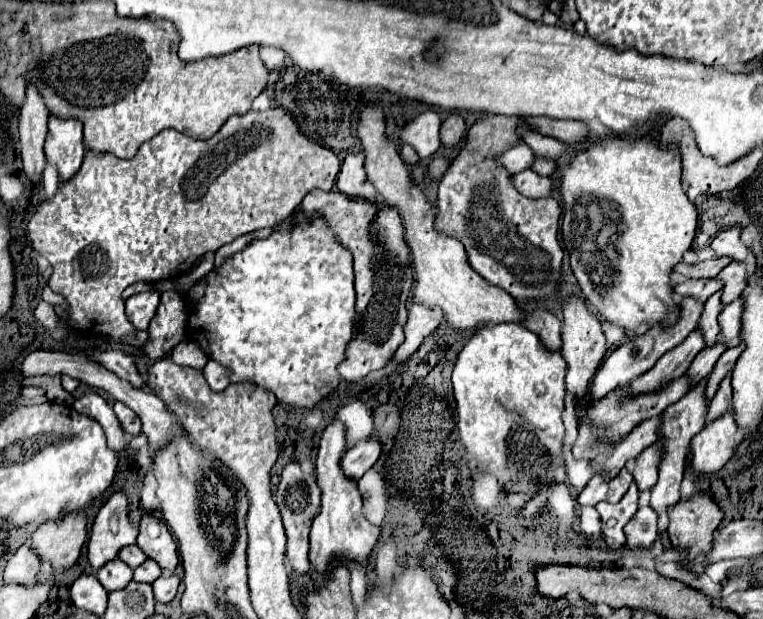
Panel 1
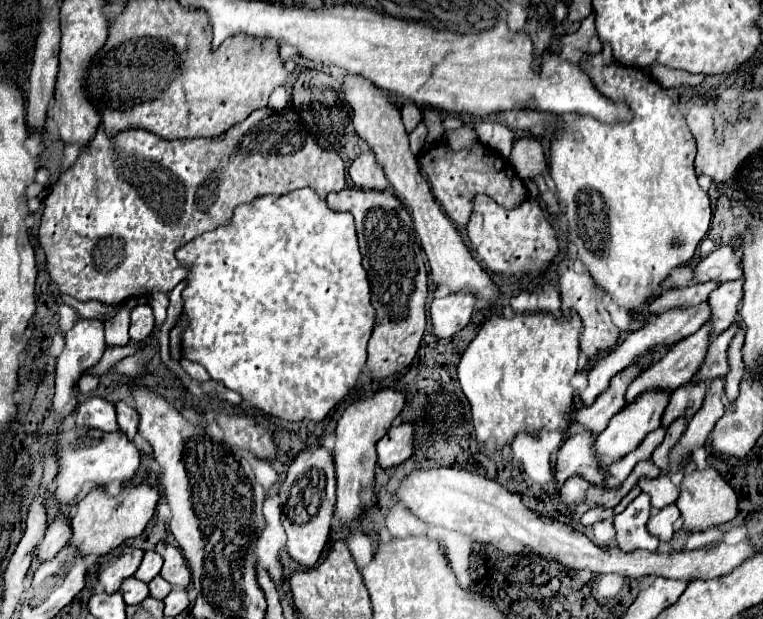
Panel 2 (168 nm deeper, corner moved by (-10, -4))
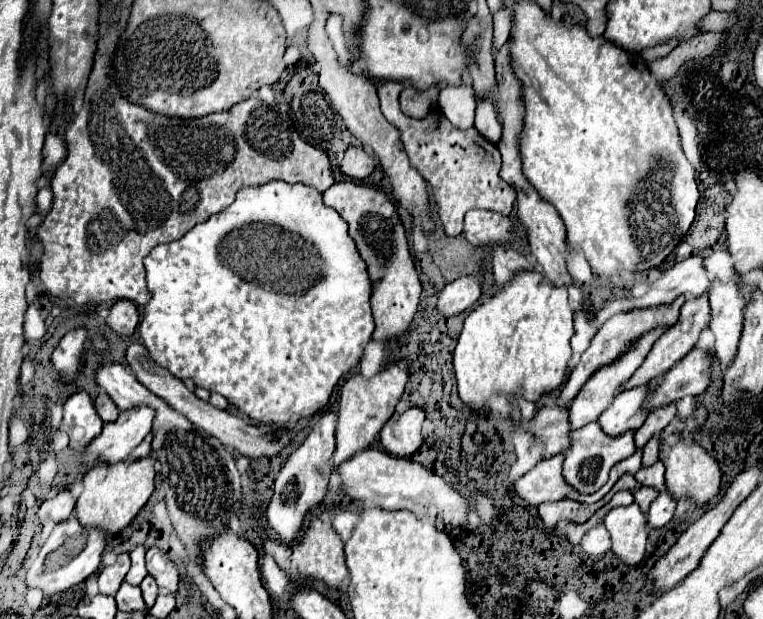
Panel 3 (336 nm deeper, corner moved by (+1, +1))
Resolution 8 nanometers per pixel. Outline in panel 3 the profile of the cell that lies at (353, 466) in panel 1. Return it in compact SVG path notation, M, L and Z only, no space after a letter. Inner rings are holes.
M407 406L405 410L395 412L381 430L381 444L385 452L401 458L415 454L425 440L423 420L425 412L417 406Z

